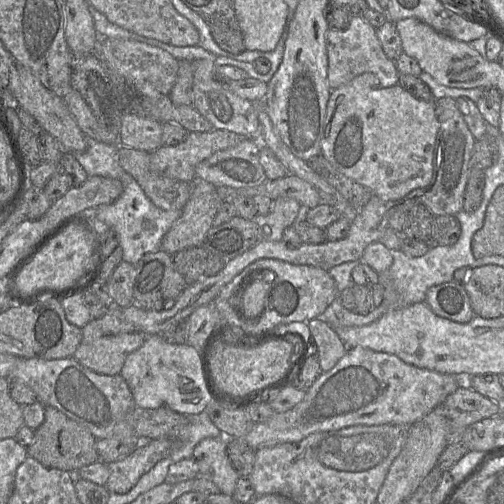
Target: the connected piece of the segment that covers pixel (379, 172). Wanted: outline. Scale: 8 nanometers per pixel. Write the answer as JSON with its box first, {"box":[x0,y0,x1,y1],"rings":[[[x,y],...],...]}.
{"box":[320,73,438,200],"rings":[[[363,73],[331,90],[320,142],[321,154],[339,172],[369,189],[373,195],[383,200],[398,200],[431,183],[438,131],[434,102],[417,99],[398,84],[375,88],[375,75]]]}

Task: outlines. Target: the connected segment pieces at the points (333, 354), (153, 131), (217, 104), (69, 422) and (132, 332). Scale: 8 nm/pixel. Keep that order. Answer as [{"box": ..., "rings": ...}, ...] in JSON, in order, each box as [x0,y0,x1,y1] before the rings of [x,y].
[{"box":[307,318,348,373],"rings":[[[315,318],[307,322],[312,338],[318,347],[318,357],[322,373],[330,371],[347,353],[348,348],[335,330],[323,319]]]},{"box":[119,114,162,153],"rings":[[[134,114],[122,116],[119,145],[152,153],[162,146],[161,136],[162,123]]]},{"box":[191,59,260,139],"rings":[[[199,59],[191,61],[193,70],[193,106],[213,126],[214,130],[227,130],[243,135],[247,139],[255,139],[260,132],[257,116],[257,105],[243,99],[230,91],[216,77],[215,61]]]},{"box":[27,406,99,474],"rings":[[[45,406],[44,421],[34,433],[34,440],[27,447],[27,454],[45,467],[74,474],[80,468],[99,461],[97,439],[89,430],[54,407]]]},{"box":[72,305,147,374],"rings":[[[114,305],[102,317],[91,319],[82,328],[82,340],[72,357],[95,373],[120,374],[127,356],[138,349],[147,337],[123,319],[122,309]]]}]

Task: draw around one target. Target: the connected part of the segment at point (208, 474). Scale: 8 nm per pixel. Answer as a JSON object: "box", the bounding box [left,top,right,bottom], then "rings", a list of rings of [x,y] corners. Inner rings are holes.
{"box":[192,435,240,496],"rings":[[[223,435],[201,440],[194,448],[192,459],[199,468],[199,476],[210,479],[221,493],[232,496],[240,475],[227,454],[228,438]]]}

